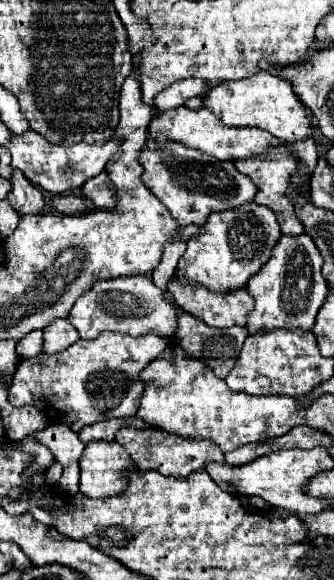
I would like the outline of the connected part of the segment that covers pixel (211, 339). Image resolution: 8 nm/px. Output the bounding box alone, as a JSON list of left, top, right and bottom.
[175,311,249,379]

